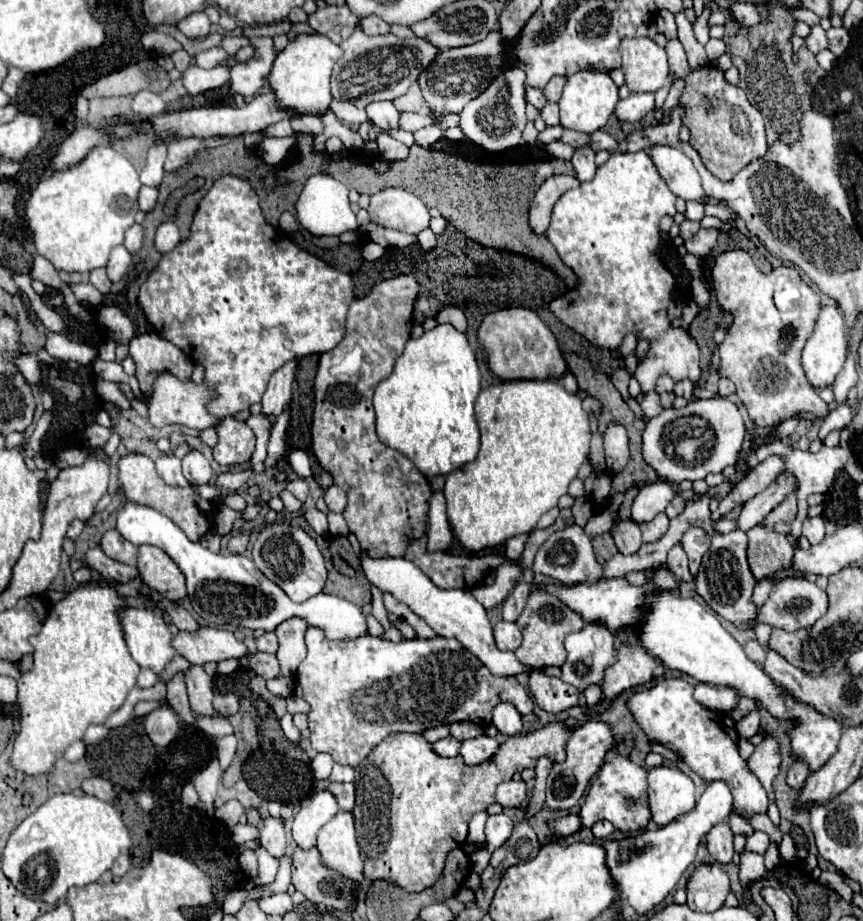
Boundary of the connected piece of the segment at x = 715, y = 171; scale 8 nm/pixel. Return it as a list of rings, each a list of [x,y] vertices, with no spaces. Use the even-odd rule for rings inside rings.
[[[712,65],[686,75],[686,89],[680,97],[680,105],[686,107],[684,125],[690,129],[690,145],[700,153],[706,169],[720,181],[732,181],[744,165],[756,157],[764,157],[768,151],[762,113],[750,105],[742,89],[728,85],[724,73]]]

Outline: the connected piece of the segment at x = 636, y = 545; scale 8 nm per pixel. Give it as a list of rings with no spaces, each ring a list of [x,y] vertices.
[[[616,519],[610,527],[610,535],[622,555],[634,555],[642,545],[638,523],[634,523],[632,519],[628,519],[628,521]]]

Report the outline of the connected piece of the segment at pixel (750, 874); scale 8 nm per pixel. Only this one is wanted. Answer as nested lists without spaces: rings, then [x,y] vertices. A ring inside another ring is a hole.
[[[742,851],[740,853],[740,885],[748,889],[748,885],[754,879],[760,879],[766,873],[764,867],[764,855],[754,851]]]

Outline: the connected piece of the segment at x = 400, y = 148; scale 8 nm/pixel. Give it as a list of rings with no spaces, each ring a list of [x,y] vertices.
[[[378,133],[376,137],[376,145],[378,145],[378,151],[380,151],[380,157],[386,157],[386,159],[392,159],[392,161],[400,161],[400,159],[406,159],[410,149],[396,141],[394,137],[390,137],[388,133]]]

